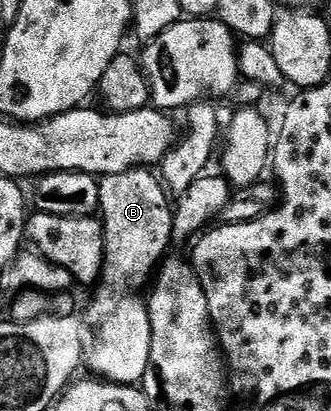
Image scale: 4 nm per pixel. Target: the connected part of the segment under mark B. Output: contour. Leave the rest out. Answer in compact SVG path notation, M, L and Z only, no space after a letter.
M148 167L102 177L99 183L98 213L104 223L104 271L94 289L96 298L92 301L91 321L94 340L86 365L96 372L93 374L97 378L113 381L115 385L136 387L150 372L152 346L148 306L139 293L144 284L146 289L153 280L158 266L165 260L164 252L173 244L174 205L168 202L170 193L163 180Z

